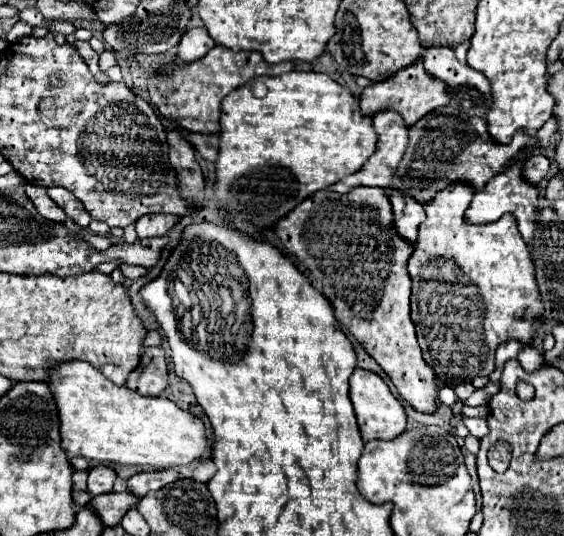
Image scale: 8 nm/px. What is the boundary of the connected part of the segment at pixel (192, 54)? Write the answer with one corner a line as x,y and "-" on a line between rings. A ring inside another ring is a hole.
206,27
188,29
182,35
180,45
178,45
178,61
190,63
190,61
202,59
202,55
206,55
214,45
216,45
216,41
208,35

